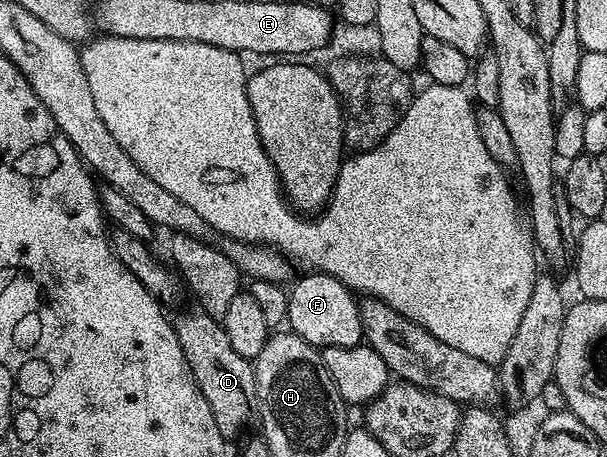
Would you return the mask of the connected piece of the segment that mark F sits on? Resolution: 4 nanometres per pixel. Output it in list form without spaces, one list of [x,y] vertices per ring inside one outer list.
[[[308,271],[297,280],[290,285],[287,293],[287,324],[290,331],[320,350],[329,346],[357,346],[364,343],[360,301],[352,289],[324,272]]]

